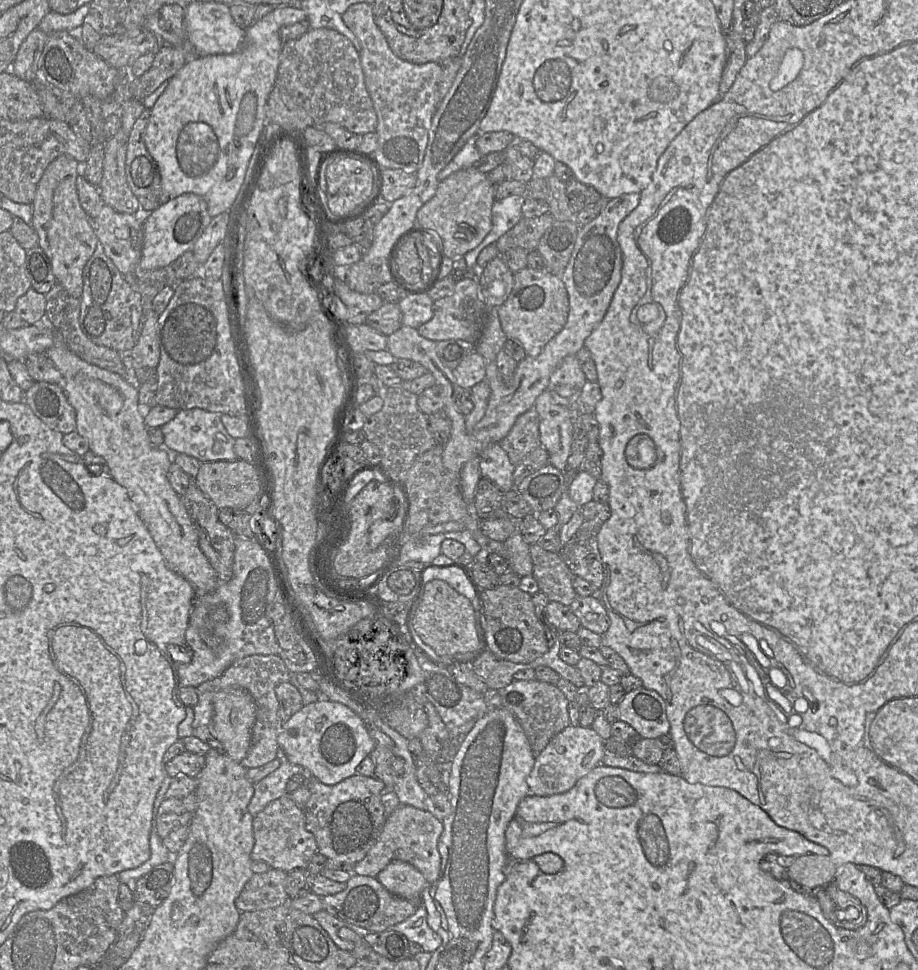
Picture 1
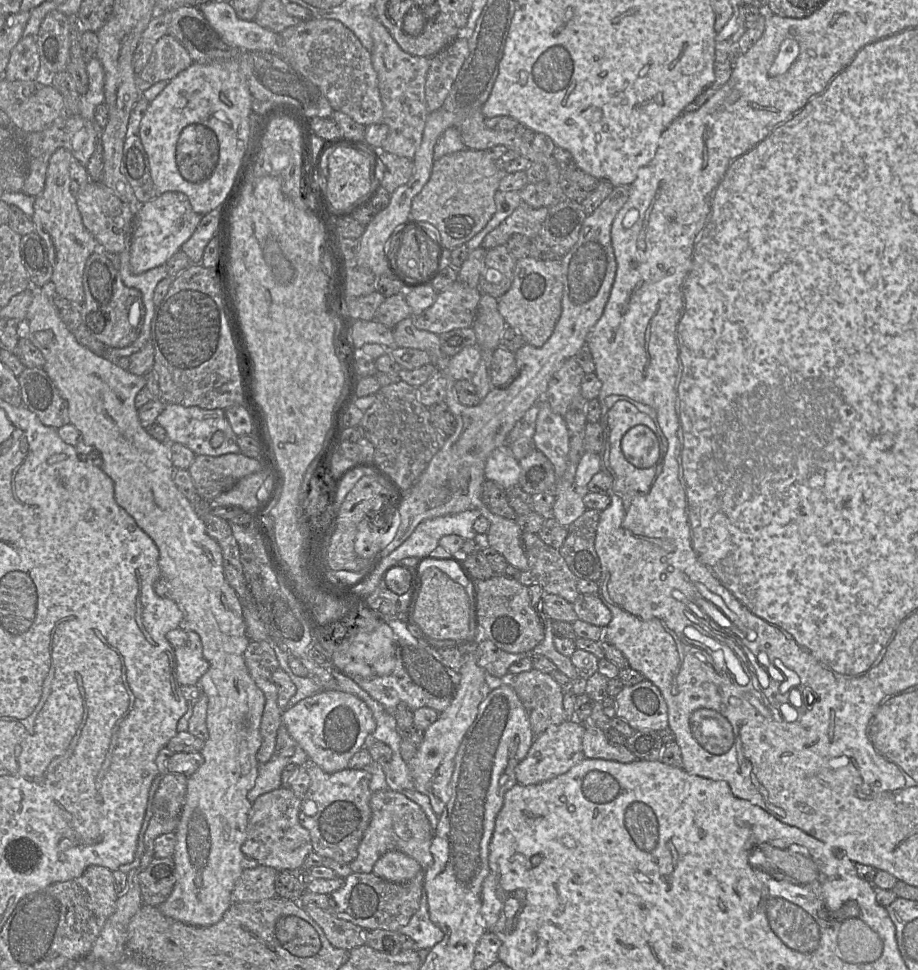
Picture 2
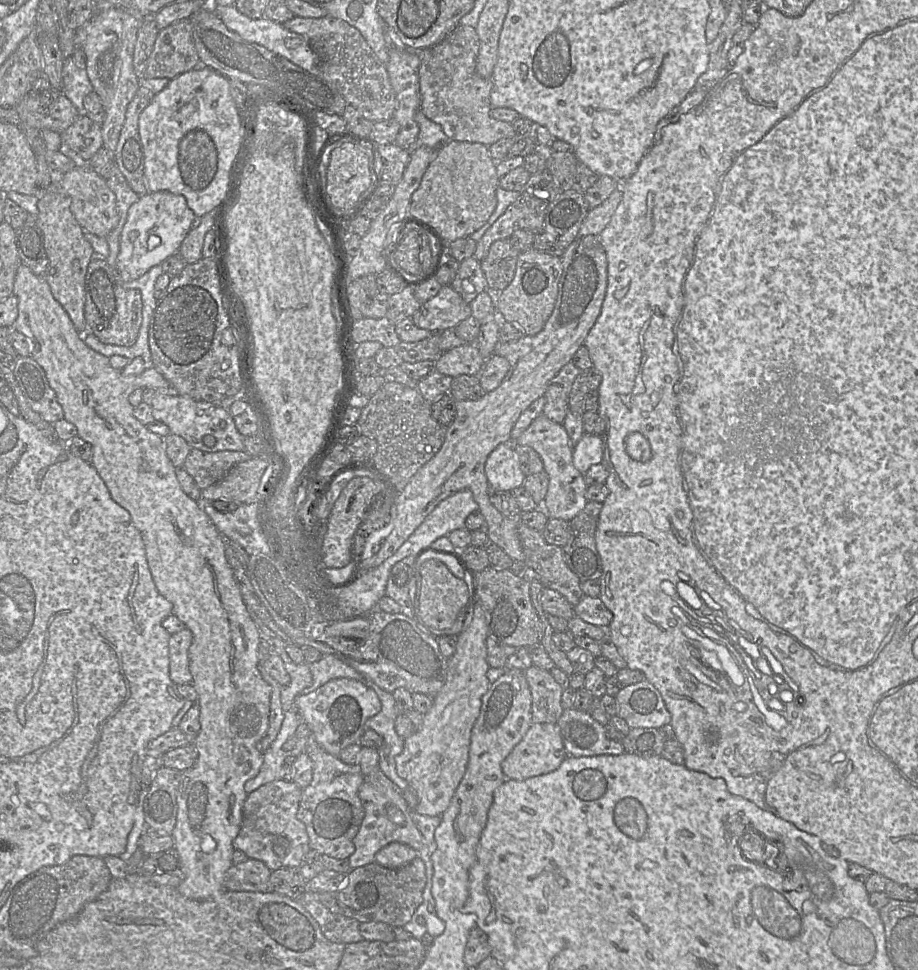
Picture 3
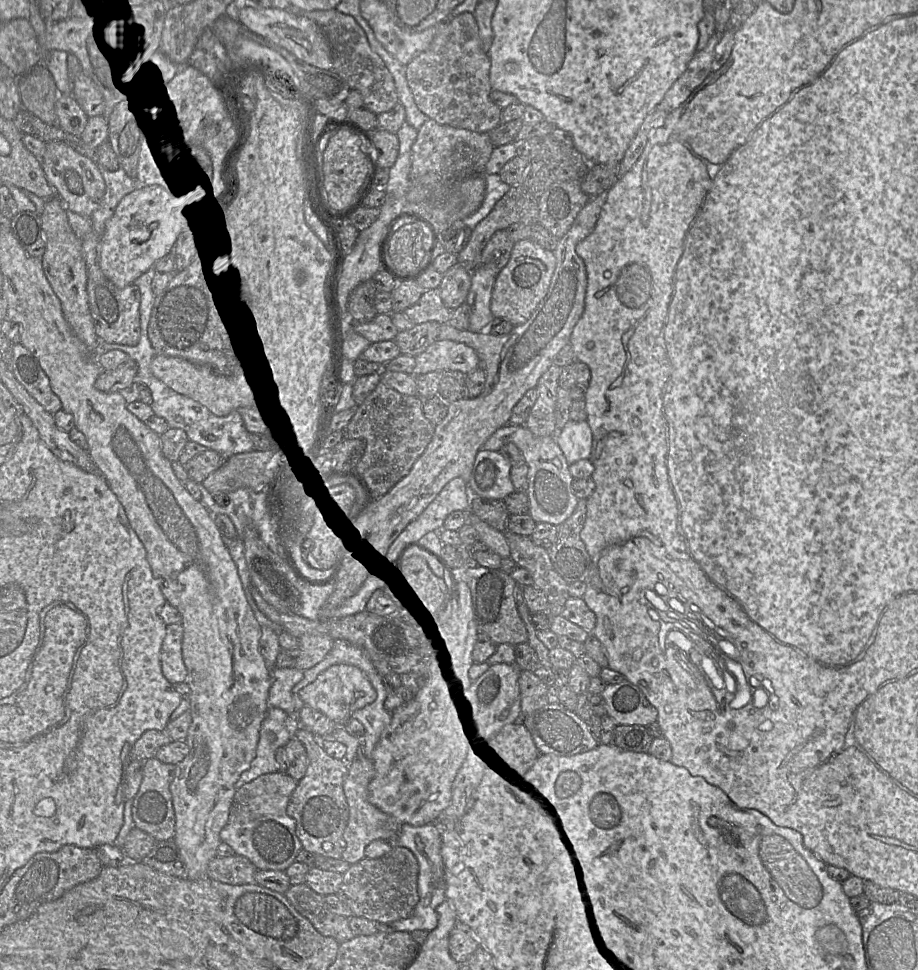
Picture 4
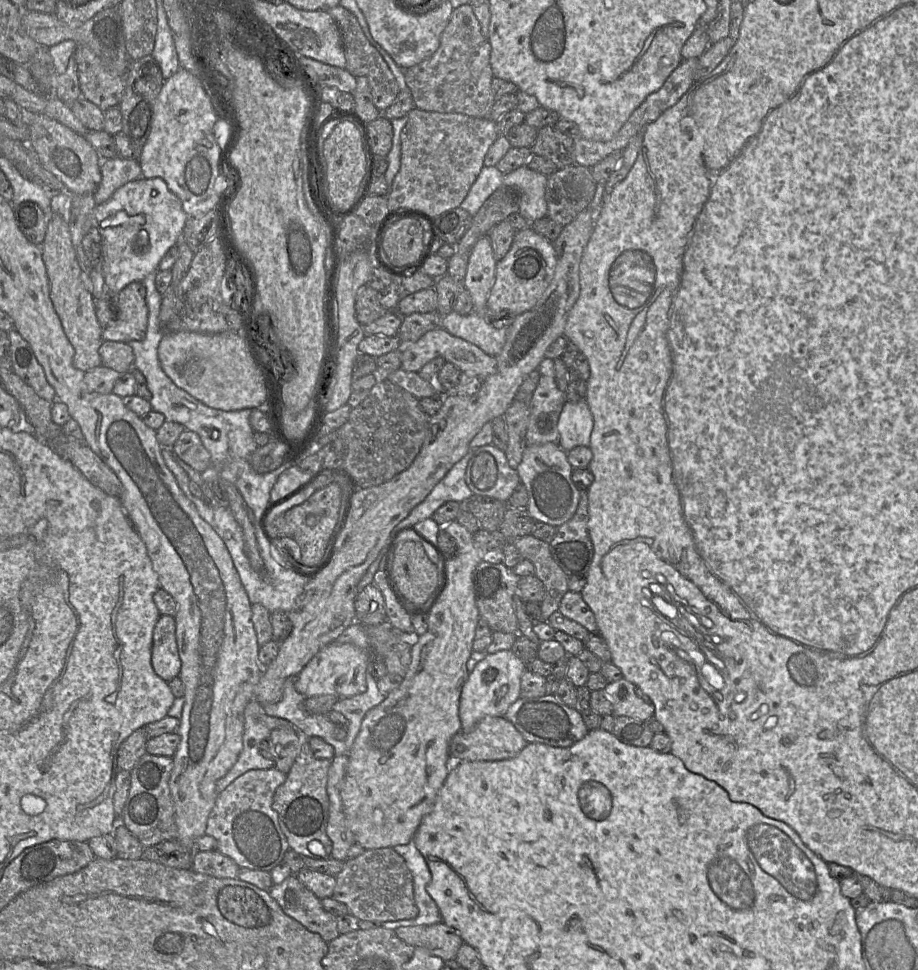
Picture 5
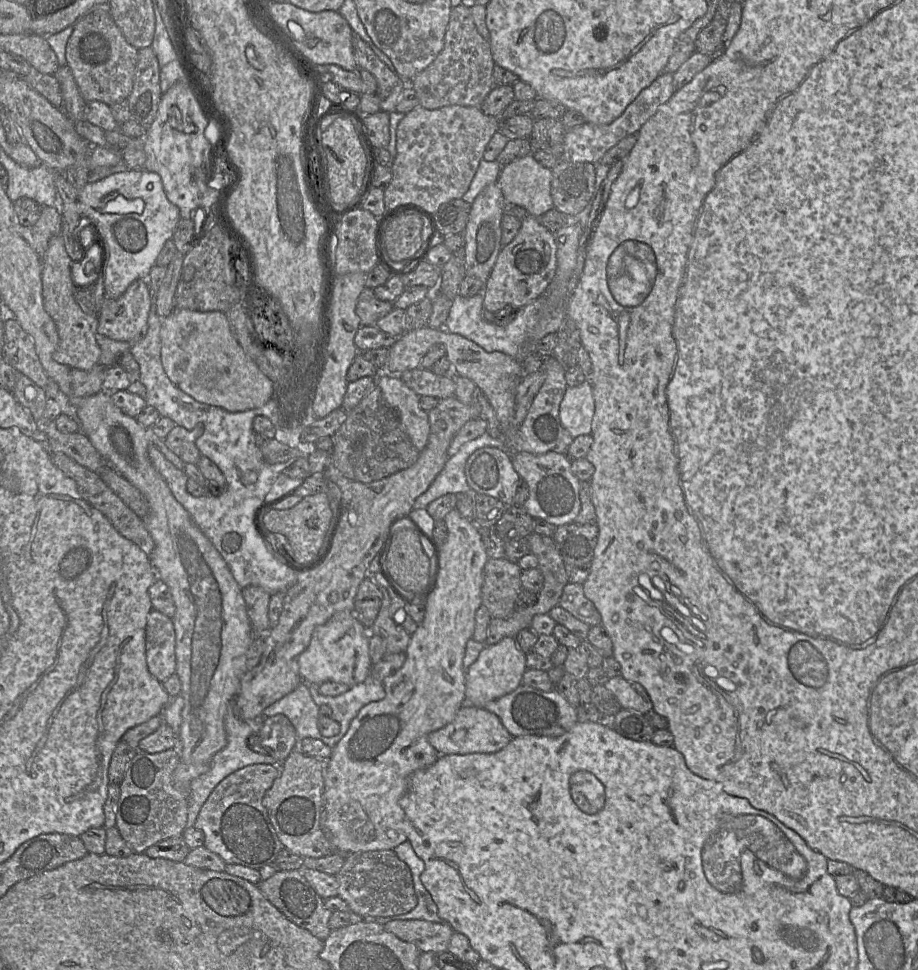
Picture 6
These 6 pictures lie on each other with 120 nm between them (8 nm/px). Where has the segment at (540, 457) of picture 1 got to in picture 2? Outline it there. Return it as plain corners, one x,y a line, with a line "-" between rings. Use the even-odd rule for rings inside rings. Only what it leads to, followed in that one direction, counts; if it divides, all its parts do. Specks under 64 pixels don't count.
540,403
531,406
506,438
505,445
518,461
536,449
533,436
539,411

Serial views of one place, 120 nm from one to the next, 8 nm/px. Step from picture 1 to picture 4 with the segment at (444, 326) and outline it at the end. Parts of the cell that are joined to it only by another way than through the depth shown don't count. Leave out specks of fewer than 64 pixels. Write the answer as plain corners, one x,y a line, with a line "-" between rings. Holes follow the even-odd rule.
438,289
426,290
414,305
404,310
404,314
413,324
429,321
448,323
451,313
452,310
442,302

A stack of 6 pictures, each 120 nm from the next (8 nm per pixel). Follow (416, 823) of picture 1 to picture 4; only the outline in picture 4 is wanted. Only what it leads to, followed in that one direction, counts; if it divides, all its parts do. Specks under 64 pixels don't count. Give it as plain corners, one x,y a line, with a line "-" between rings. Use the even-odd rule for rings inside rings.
357,755
348,766
348,772
343,782
343,790
346,797
349,818
343,838
346,847
342,859
350,865
365,858
366,846
375,840
395,842
401,829
401,823
393,816
384,813
370,803
368,799
368,785
375,775
373,762
365,755

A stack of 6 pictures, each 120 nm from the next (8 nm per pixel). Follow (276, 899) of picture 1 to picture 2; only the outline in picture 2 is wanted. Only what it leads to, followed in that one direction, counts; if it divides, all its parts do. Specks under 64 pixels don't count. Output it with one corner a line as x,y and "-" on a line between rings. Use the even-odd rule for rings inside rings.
263,865
243,869
232,891
232,903
260,902
276,897
275,880
278,873
274,868

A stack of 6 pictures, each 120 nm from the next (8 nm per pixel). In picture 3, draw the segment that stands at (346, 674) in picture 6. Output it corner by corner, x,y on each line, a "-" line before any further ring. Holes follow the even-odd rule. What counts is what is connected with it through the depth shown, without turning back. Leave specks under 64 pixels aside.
350,678
328,681
315,691
299,695
294,707
303,722
312,732
313,740
330,755
338,758
342,749
359,744
365,729
365,722
381,710
381,702
373,689

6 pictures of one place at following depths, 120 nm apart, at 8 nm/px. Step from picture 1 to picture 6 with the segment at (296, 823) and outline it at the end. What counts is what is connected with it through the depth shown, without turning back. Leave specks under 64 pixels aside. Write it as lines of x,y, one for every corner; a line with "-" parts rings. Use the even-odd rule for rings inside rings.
252,764
245,766
224,778
205,801
194,827
204,834
204,847
217,854
226,864
238,864
252,869
261,869
275,863
284,848
263,806
263,797
280,774
278,765

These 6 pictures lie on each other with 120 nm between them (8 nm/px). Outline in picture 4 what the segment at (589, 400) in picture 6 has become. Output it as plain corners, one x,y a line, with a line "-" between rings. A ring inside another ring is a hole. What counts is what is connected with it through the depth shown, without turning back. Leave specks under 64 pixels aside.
570,419
556,433
556,441
569,465
582,459
591,459
593,434
587,420
574,421

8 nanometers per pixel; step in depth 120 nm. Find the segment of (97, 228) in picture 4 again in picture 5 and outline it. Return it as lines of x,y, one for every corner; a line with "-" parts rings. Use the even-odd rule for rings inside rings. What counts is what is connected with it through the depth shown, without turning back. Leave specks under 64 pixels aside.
118,156
102,160
100,171
101,183
93,194
96,205
107,202
126,183
143,178
140,163
134,158

